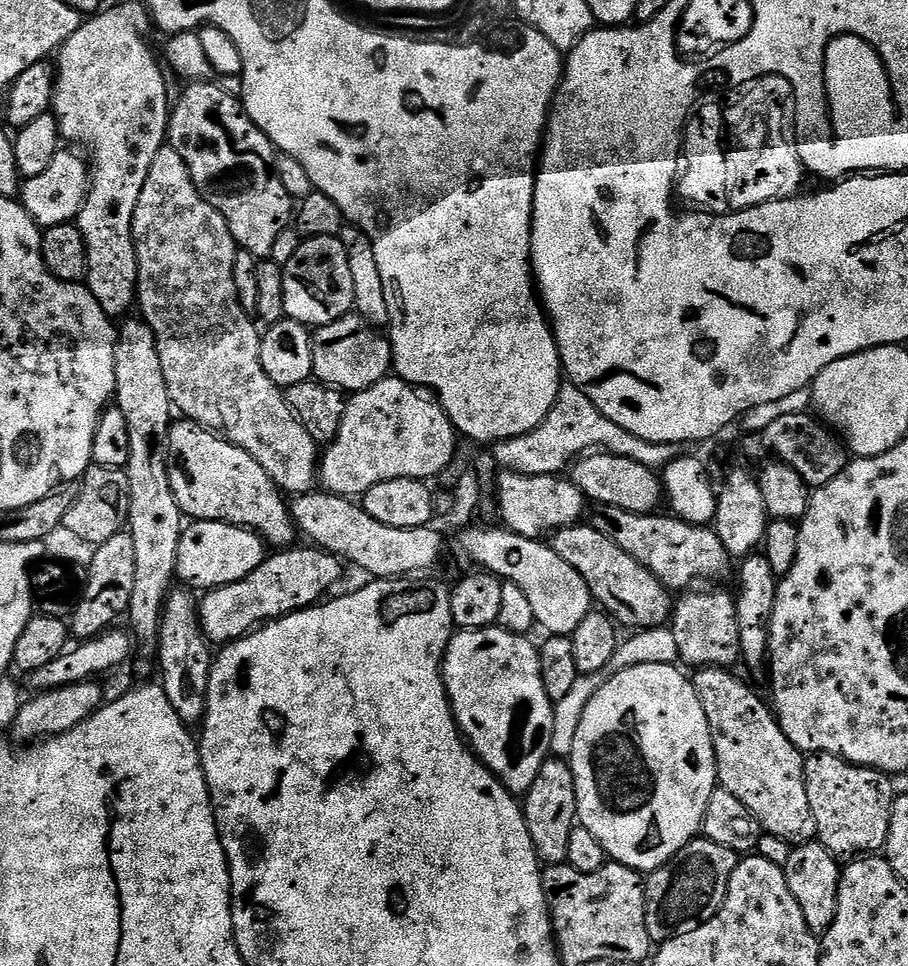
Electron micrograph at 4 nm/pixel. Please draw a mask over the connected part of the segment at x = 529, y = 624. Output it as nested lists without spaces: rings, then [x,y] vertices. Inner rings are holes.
[[[506,582],[502,592],[501,613],[497,620],[499,626],[457,631],[448,644],[442,669],[448,700],[452,703],[452,712],[464,739],[480,757],[480,761],[498,776],[513,794],[527,794],[534,780],[538,778],[543,764],[552,756],[555,710],[554,702],[546,694],[546,686],[542,682],[540,649],[535,643],[532,645],[526,637],[519,636],[532,628],[535,629],[535,621],[526,594],[518,585]]]

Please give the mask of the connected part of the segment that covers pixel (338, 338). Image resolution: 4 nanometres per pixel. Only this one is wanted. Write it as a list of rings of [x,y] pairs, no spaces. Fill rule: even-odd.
[[[351,312],[313,333],[313,375],[320,383],[355,394],[385,379],[392,368],[392,344],[363,317]]]

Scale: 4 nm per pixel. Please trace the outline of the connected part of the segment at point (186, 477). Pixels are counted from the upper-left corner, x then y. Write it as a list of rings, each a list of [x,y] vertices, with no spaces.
[[[180,418],[171,425],[169,434],[168,452],[171,456],[169,468],[170,484],[173,488],[174,498],[185,517],[193,521],[210,520],[218,523],[239,524],[242,528],[250,528],[259,534],[269,545],[292,546],[297,543],[298,529],[296,521],[292,518],[289,505],[284,504],[285,497],[276,483],[258,466],[256,459],[237,444],[231,444],[223,436],[215,433],[203,424],[187,418]]]

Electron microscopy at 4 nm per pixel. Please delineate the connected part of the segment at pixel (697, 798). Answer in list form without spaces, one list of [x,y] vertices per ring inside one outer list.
[[[676,664],[638,665],[632,669],[622,670],[607,677],[583,711],[582,722],[574,737],[574,750],[570,765],[577,786],[577,817],[579,823],[597,838],[602,847],[615,863],[625,864],[641,874],[651,874],[669,864],[681,850],[701,835],[704,826],[704,815],[710,806],[711,796],[718,787],[715,746],[710,734],[710,722],[706,722],[706,710],[694,690],[691,679],[679,672]]]

